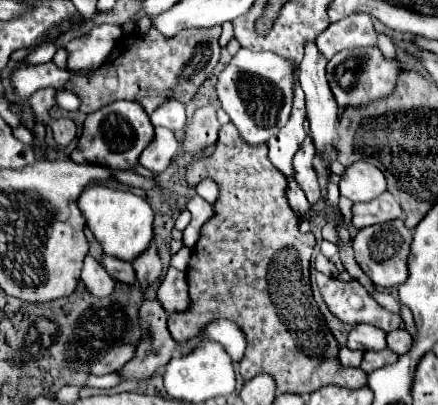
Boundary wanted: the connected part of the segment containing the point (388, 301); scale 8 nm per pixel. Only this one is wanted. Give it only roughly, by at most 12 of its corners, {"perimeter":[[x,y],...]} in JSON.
{"perimeter":[[373,291],[371,297],[385,309],[401,313],[401,303],[381,291]]}

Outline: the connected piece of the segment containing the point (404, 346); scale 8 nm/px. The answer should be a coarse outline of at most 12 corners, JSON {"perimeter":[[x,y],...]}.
{"perimeter":[[403,327],[387,333],[387,347],[403,355],[413,337]]}

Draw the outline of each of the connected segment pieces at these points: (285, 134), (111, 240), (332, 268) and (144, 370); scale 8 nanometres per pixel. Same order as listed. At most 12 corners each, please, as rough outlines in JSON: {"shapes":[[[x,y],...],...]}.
{"shapes":[[[295,83],[289,123],[267,143],[271,163],[293,177],[291,159],[305,139],[305,97]],[[107,185],[79,209],[105,255],[133,261],[153,241],[153,209]],[[321,253],[315,259],[315,269],[337,277],[336,266]],[[157,299],[139,309],[141,341],[119,373],[145,379],[169,363],[177,343]]]}

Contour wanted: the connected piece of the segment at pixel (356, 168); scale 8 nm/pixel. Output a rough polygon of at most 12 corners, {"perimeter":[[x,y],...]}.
{"perimeter":[[367,161],[347,167],[341,195],[371,201],[387,189],[385,175]]}

